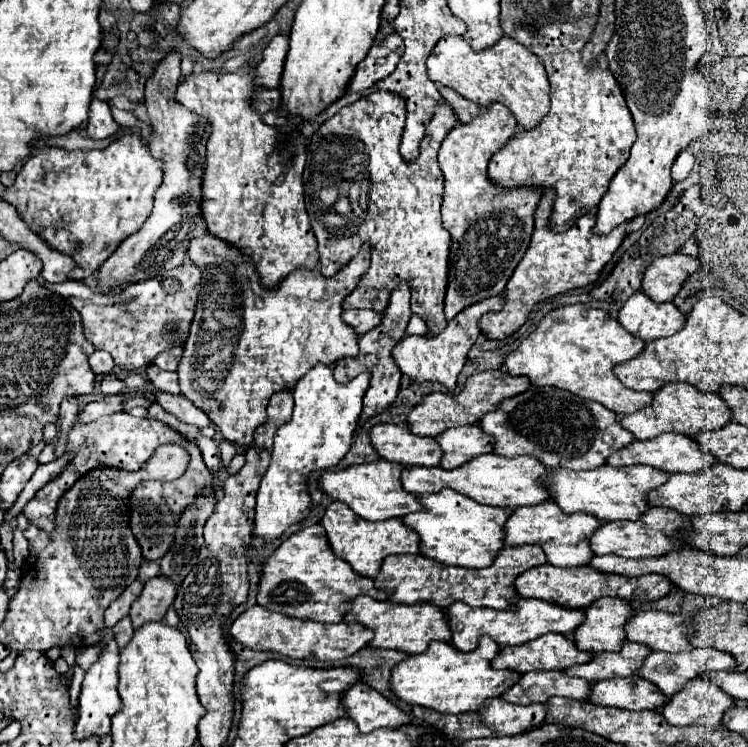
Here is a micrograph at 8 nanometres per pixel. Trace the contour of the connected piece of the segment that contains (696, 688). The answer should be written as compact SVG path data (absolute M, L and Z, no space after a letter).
M704 677L692 679L682 691L660 707L670 725L708 725L720 727L722 715L732 707L732 697Z

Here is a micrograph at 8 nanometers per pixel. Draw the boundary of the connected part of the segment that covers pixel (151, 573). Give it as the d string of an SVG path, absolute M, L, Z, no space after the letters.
M144 559L144 561L142 561L142 565L140 565L138 579L140 579L142 583L146 583L148 579L156 577L158 573L160 573L160 569L158 569L158 563L156 563L156 561L148 561L148 559Z

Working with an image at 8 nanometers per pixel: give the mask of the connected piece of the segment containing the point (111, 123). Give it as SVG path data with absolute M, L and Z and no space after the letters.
M98 97L92 99L90 105L90 119L88 119L88 137L92 139L106 139L118 131L118 123L112 119L110 105Z

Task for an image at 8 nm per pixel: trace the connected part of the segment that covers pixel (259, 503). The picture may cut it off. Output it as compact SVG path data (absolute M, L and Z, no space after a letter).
M316 365L312 367L296 385L294 385L294 415L292 421L282 425L274 435L274 449L272 459L268 465L268 471L264 473L260 481L260 489L256 495L256 521L254 521L254 533L264 539L276 539L280 537L292 523L298 523L308 515L310 509L310 495L306 491L306 475L316 469L334 467L348 451L352 443L352 433L358 425L358 417L362 413L362 399L370 385L370 371L362 371L348 383L336 383L332 375L332 367L328 365Z

